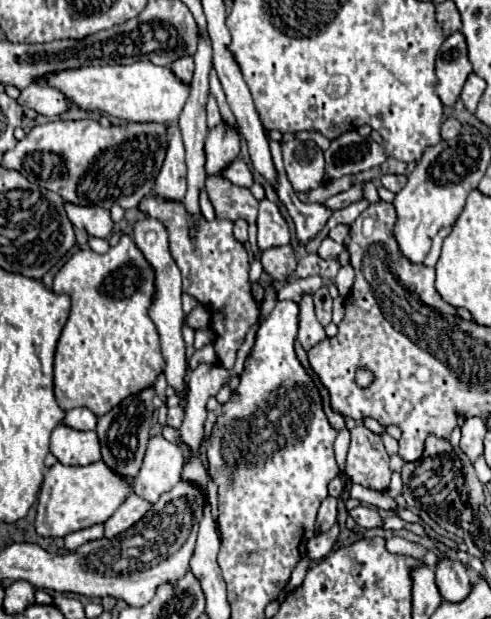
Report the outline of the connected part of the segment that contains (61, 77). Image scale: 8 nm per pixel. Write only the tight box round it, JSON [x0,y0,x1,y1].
[41,60,191,124]

